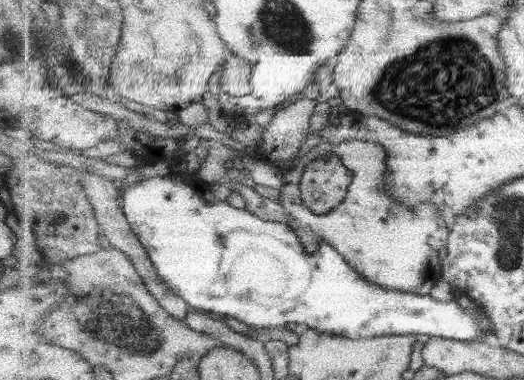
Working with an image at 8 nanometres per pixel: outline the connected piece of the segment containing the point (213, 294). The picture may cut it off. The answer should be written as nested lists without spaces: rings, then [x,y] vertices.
[[[177,172],[175,177],[156,176],[145,178],[135,183],[133,186],[124,189],[122,192],[122,210],[131,224],[132,230],[137,234],[141,243],[147,249],[149,257],[152,259],[157,273],[179,294],[190,306],[197,311],[210,315],[227,315],[233,319],[243,320],[243,323],[252,325],[258,332],[262,328],[283,328],[286,323],[304,323],[308,329],[316,329],[323,333],[336,333],[349,339],[369,339],[371,337],[381,337],[383,335],[409,335],[425,334],[427,336],[446,337],[459,341],[479,340],[483,336],[489,337],[494,341],[494,327],[491,320],[486,316],[482,307],[476,307],[474,311],[469,311],[457,299],[437,301],[431,295],[419,295],[407,293],[399,290],[382,288],[375,282],[369,281],[363,274],[360,274],[343,256],[335,249],[334,245],[329,245],[324,239],[317,245],[312,253],[305,251],[298,233],[287,223],[278,221],[267,221],[262,217],[256,216],[247,208],[231,207],[229,203],[217,199],[210,190],[210,184],[203,181],[195,174]]]

